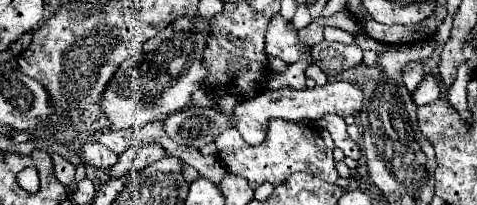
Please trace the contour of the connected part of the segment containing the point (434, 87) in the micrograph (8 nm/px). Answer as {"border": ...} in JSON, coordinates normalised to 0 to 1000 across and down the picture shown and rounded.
{"border":[[[910,351],[889,361],[889,380],[885,380],[885,400],[876,410],[876,429],[864,449],[864,488],[868,488],[868,517],[872,517],[872,527],[893,517],[893,507],[918,488],[922,468],[927,468],[922,361],[910,361]]]}

